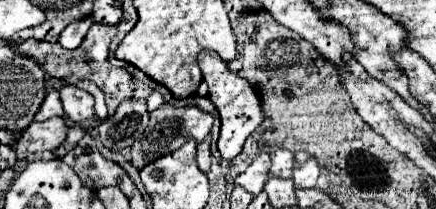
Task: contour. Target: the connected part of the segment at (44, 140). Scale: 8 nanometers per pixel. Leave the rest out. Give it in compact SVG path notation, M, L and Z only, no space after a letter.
M51 117L47 121L33 121L17 141L17 159L25 159L29 153L55 151L67 135L63 117Z

